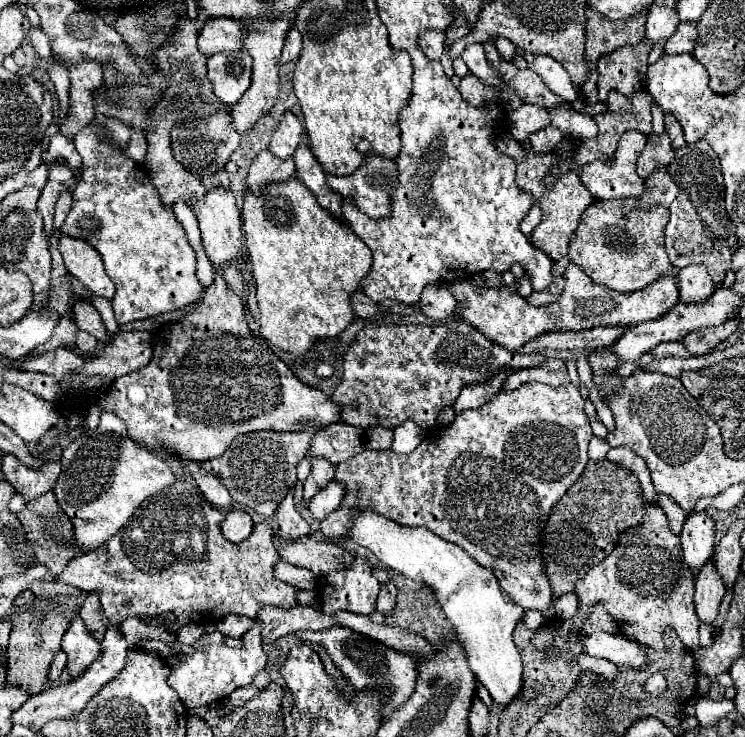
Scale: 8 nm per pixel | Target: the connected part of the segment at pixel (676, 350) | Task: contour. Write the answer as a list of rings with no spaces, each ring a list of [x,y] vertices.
[[[679,341],[661,343],[651,352],[657,359],[669,356],[678,356],[682,358],[689,358],[692,356]]]

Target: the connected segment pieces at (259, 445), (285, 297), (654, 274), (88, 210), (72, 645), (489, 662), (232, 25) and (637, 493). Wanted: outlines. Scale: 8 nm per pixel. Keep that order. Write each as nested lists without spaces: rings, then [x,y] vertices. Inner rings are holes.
[[[264,430],[246,433],[236,437],[224,455],[206,461],[202,467],[222,481],[234,503],[246,505],[264,517],[274,517],[276,507],[297,482],[296,465],[304,457],[304,451],[308,451],[308,439],[312,435],[316,435],[316,431],[294,433]]]
[[[290,179],[286,183],[270,185],[260,197],[246,193],[242,205],[242,221],[248,259],[252,263],[252,275],[256,281],[256,299],[260,301],[262,311],[260,335],[270,345],[300,355],[310,351],[316,341],[334,339],[354,323],[350,295],[360,291],[362,279],[372,267],[372,253],[362,239],[352,235],[348,225],[334,219],[316,203],[316,197],[304,183]]]
[[[636,197],[596,201],[580,217],[568,245],[568,259],[580,265],[596,285],[620,293],[644,289],[648,283],[674,271],[664,249],[664,227],[668,225],[668,217],[668,207],[652,205],[640,209]]]
[[[96,113],[94,119],[72,137],[78,153],[82,155],[84,173],[72,193],[72,209],[62,225],[62,233],[88,241],[102,255],[106,273],[116,283],[112,309],[118,325],[182,309],[196,303],[204,293],[204,287],[196,277],[196,253],[186,239],[184,227],[176,221],[174,211],[160,207],[160,199],[156,199],[156,191],[152,191],[152,183],[148,183],[144,167],[124,155],[130,135],[130,127],[120,119]],[[100,131],[106,131],[110,141],[100,139]]]
[[[80,617],[70,621],[70,629],[62,639],[62,651],[68,655],[68,669],[70,677],[74,679],[88,667],[94,659],[100,657],[100,643],[90,635],[88,627]]]
[[[372,509],[354,513],[350,539],[376,553],[380,563],[388,569],[428,585],[436,593],[442,611],[454,625],[454,631],[462,637],[468,663],[478,681],[492,695],[494,703],[506,707],[518,699],[522,691],[522,659],[518,647],[514,645],[512,631],[518,619],[524,615],[524,609],[504,601],[498,579],[492,575],[492,571],[480,567],[464,549],[440,539],[432,531],[422,527],[400,527]]]
[[[236,19],[206,21],[198,35],[198,49],[206,57],[224,51],[238,51],[244,45],[242,35],[244,35],[242,23]]]
[[[608,459],[590,461],[580,479],[552,507],[544,527],[544,563],[554,593],[574,591],[576,581],[612,553],[622,531],[642,525],[642,517],[644,497],[638,477]]]

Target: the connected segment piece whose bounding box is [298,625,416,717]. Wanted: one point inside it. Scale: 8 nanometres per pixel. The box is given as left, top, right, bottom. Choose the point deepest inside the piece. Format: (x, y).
(365, 663)

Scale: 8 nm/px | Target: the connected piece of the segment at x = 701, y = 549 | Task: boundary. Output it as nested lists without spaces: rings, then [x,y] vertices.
[[[706,513],[688,515],[684,529],[680,533],[684,563],[692,573],[700,571],[704,563],[712,557],[714,547],[714,521]]]

